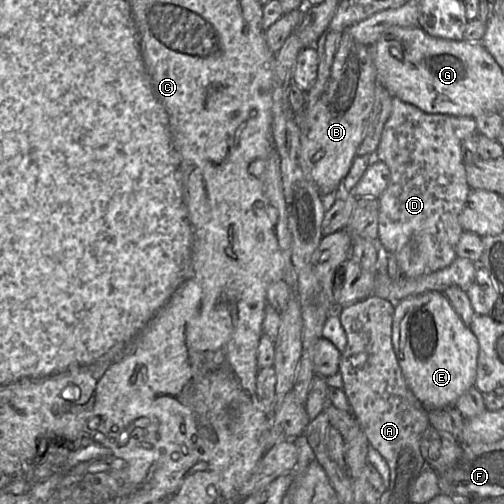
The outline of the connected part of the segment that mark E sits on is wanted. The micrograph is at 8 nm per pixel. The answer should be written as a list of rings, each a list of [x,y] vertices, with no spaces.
[[[428,291],[395,304],[392,344],[408,387],[428,410],[455,406],[457,399],[474,386],[478,340],[444,293]]]

